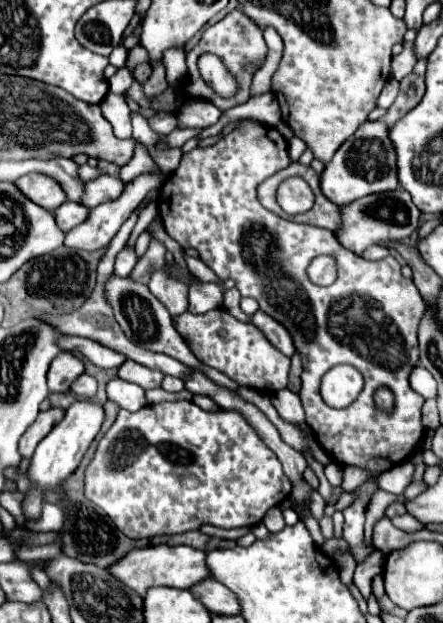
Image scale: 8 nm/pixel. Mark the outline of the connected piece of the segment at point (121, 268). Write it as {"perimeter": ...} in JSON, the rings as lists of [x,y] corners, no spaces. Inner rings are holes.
{"perimeter":[[[122,249],[116,257],[116,263],[114,263],[114,275],[116,277],[126,277],[134,269],[136,261],[138,261],[138,257],[136,257],[134,249]]]}

